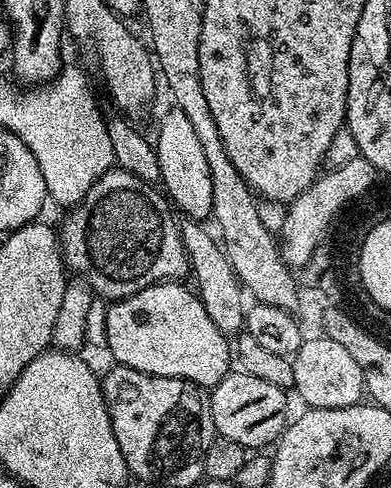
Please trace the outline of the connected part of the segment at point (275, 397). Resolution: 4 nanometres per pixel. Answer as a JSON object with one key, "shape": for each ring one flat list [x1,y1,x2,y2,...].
{"shape":[[228,372,209,393,216,434,233,439,233,443,241,443,241,447,248,451,263,451,266,445,274,446,289,424,287,397,284,390,273,387,273,383,265,383,265,379,257,379,257,375]]}

